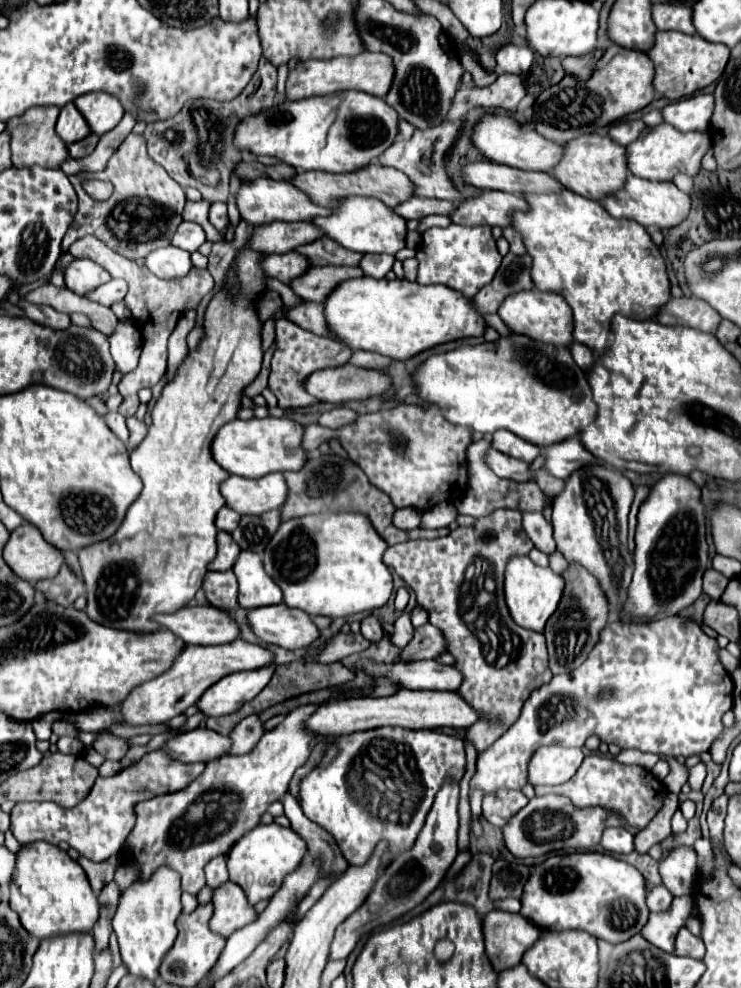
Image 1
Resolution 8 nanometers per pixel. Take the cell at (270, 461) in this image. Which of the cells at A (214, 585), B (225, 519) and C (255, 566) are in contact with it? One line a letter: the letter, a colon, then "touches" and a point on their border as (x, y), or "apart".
A: apart
B: apart
C: apart

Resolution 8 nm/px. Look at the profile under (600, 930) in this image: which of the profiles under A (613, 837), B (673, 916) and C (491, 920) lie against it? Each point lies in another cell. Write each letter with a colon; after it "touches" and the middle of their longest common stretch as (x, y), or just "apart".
A: touches (611, 853)
B: touches (646, 923)
C: touches (531, 921)

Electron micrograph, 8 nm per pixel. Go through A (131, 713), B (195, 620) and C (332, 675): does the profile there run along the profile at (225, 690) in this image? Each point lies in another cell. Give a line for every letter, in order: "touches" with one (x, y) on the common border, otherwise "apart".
A: touches (229, 674)
B: apart
C: touches (246, 701)

